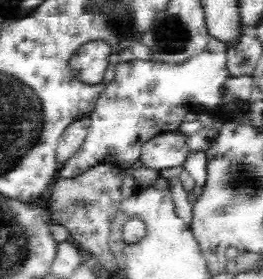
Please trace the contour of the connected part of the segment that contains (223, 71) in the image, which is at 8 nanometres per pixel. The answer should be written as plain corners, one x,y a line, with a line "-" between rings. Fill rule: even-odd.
210,39
209,45
204,52
197,57
191,58
182,64
171,65
159,63
152,59
135,59
120,63
116,69
114,80
100,93
96,109
90,114
90,126
82,146
60,167
58,176
62,178
74,178
96,166
110,150
117,154
117,166
123,169
130,167
134,160
141,155
141,148
152,138
161,133
176,131
186,115
190,113
192,105
202,105
214,108
222,100
225,93
226,81
230,80
231,74
227,67
227,50
229,44
220,40

